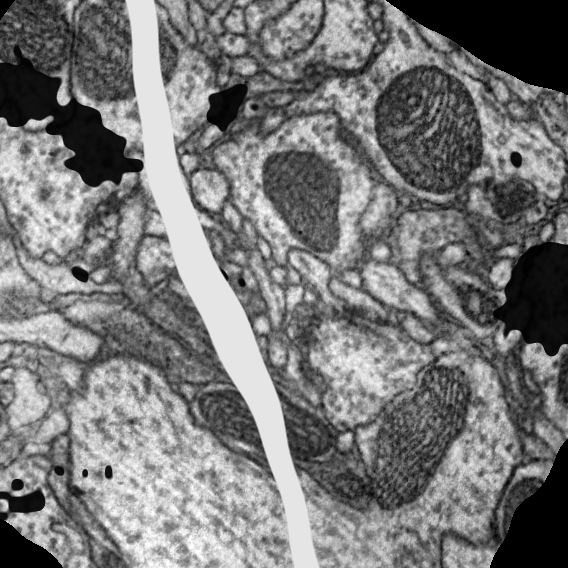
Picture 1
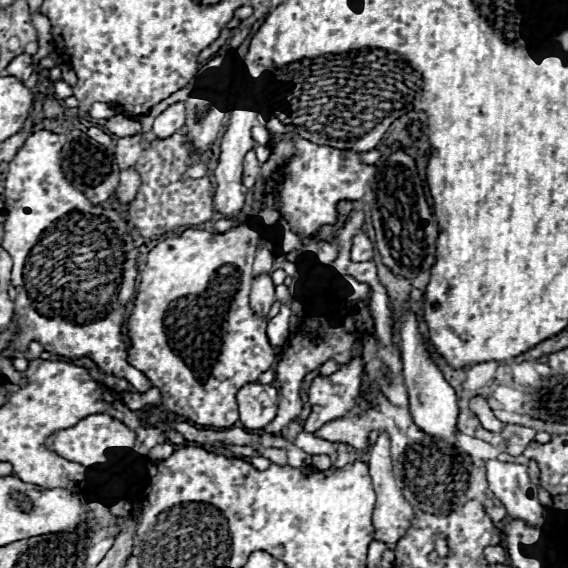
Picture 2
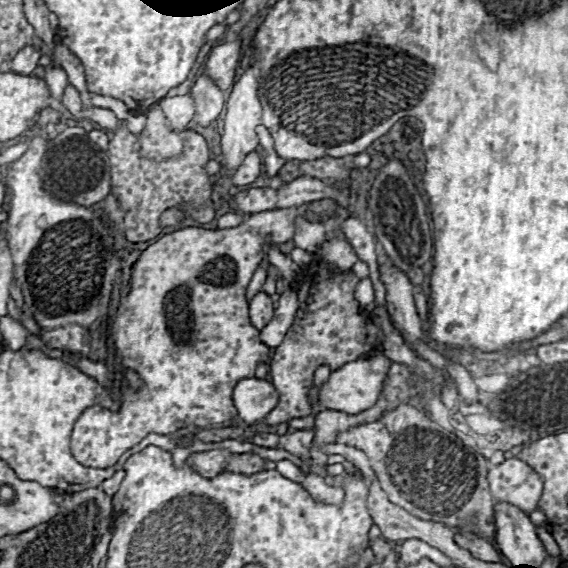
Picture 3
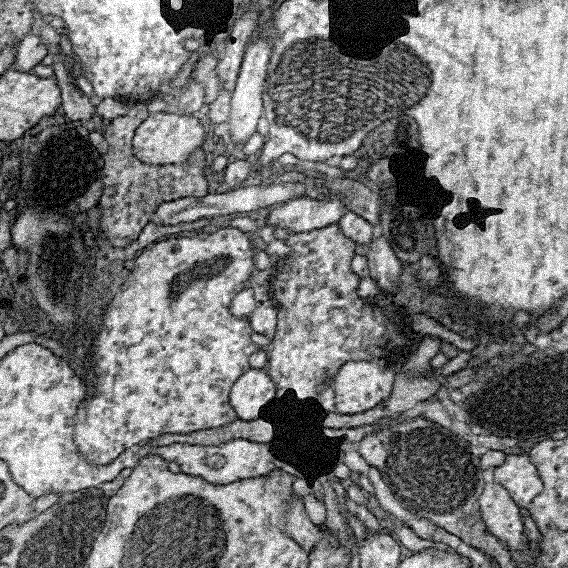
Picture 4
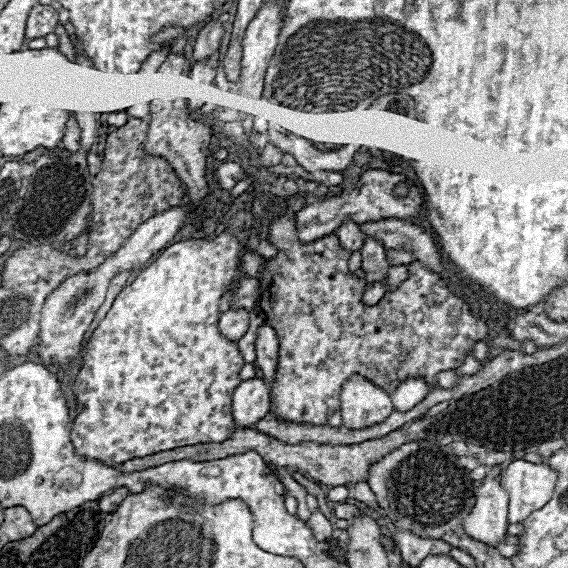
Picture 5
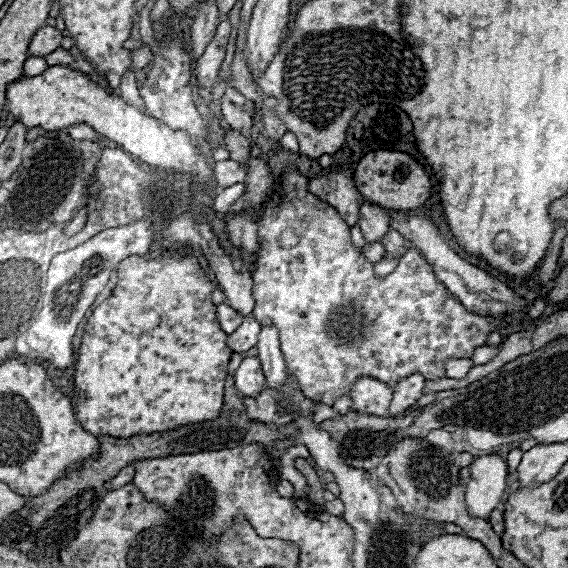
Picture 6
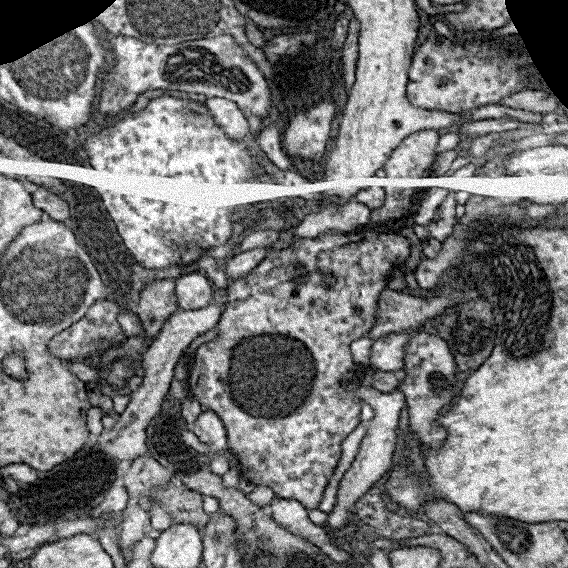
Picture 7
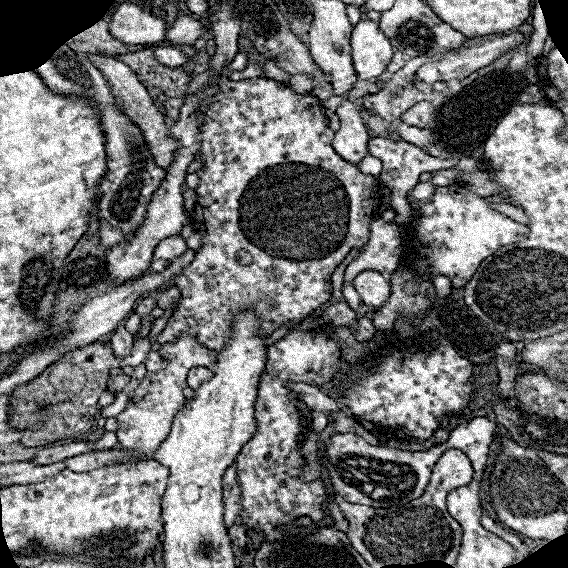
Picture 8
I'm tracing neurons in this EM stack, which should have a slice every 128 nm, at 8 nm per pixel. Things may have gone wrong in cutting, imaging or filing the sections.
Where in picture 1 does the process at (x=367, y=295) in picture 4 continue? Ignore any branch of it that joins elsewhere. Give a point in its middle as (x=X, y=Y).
(x=260, y=323)

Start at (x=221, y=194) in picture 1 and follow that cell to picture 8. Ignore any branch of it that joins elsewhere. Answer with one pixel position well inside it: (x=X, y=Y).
(x=374, y=289)

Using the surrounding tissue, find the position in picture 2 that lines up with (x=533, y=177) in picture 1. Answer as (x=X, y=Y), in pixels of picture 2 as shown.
(x=64, y=156)

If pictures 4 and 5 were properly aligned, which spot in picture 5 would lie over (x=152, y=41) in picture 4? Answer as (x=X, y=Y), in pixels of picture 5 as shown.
(x=153, y=28)

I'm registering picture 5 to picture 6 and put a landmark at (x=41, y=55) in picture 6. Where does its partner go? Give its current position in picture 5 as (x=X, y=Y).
(x=43, y=33)

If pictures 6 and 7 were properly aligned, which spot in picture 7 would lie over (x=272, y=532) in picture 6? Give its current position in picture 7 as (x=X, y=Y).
(x=47, y=377)

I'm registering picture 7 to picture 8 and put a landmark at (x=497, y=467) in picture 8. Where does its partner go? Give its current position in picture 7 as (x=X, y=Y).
(x=79, y=81)

